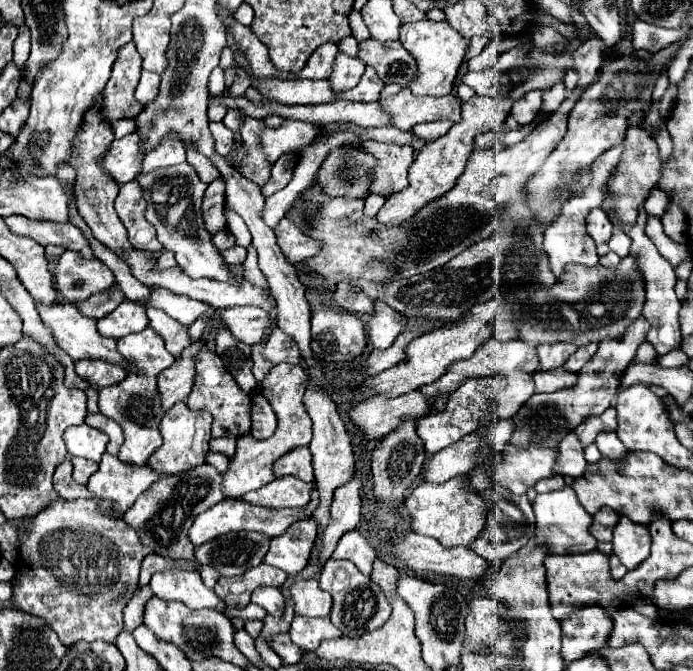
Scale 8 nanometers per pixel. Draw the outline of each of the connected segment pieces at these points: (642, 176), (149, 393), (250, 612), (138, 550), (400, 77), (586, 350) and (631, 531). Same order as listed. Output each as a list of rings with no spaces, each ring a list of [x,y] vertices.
[[[648,109],[640,113],[640,123],[632,123],[632,127],[628,127],[626,139],[624,139],[624,153],[622,153],[620,163],[616,165],[616,175],[610,181],[612,193],[618,195],[612,215],[616,215],[616,219],[620,219],[620,223],[634,223],[636,221],[638,207],[646,201],[646,197],[658,185],[660,179],[660,163],[662,161],[658,157],[658,147],[656,147],[652,135],[644,127],[646,115],[648,115]]]
[[[146,327],[142,333],[128,335],[118,341],[118,351],[132,363],[132,371],[122,383],[116,383],[112,387],[100,389],[100,411],[114,419],[122,431],[124,431],[124,445],[118,453],[118,459],[128,465],[146,465],[150,455],[162,445],[162,437],[158,431],[158,423],[164,415],[160,407],[160,395],[156,389],[156,377],[160,371],[170,367],[174,363],[174,357],[166,351],[162,337]]]
[[[250,603],[244,609],[236,609],[229,607],[224,611],[224,614],[229,619],[241,618],[245,621],[254,619],[263,620],[267,615],[267,612],[260,606]]]
[[[56,499],[48,503],[40,515],[32,515],[30,521],[20,521],[16,529],[20,535],[20,559],[16,559],[16,581],[12,591],[14,607],[46,619],[46,623],[58,633],[60,641],[68,647],[78,641],[96,639],[114,643],[122,631],[122,609],[126,605],[126,597],[122,597],[122,603],[118,601],[120,591],[126,585],[132,585],[128,589],[138,589],[140,563],[150,555],[150,547],[144,547],[136,531],[122,519],[100,515],[100,511],[96,511],[96,499]]]
[[[376,39],[360,41],[360,61],[374,67],[384,83],[398,83],[408,87],[414,77],[416,61],[402,47],[400,41],[380,43]]]
[[[590,343],[590,345],[578,347],[576,353],[564,363],[564,367],[568,367],[568,371],[572,371],[572,373],[578,373],[592,359],[592,355],[596,353],[596,349],[598,349],[598,343]]]
[[[622,517],[614,529],[614,555],[622,565],[632,571],[650,555],[650,533],[648,527],[632,523],[628,517]]]

